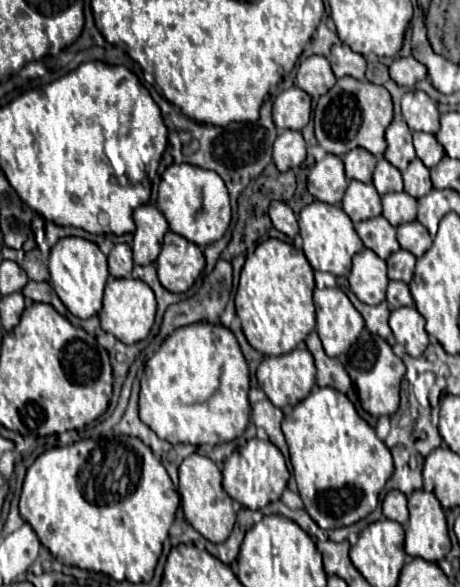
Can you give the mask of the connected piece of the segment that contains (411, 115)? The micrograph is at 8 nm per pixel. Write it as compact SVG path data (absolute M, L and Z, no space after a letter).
M408 91L402 97L402 115L412 131L436 133L440 127L436 101L432 101L424 91Z

